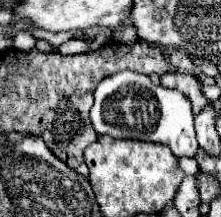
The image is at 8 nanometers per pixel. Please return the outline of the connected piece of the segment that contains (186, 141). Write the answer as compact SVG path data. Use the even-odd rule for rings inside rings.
M117 72L99 82L95 88L95 104L91 106L91 122L97 134L123 134L123 138L161 142L179 156L195 156L197 138L193 130L191 102L179 90L153 86L149 76L137 72Z

